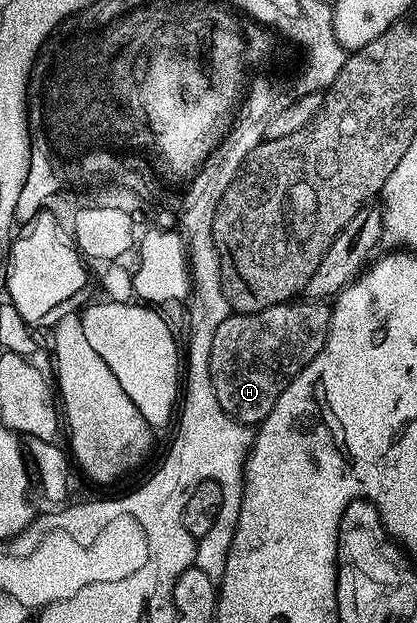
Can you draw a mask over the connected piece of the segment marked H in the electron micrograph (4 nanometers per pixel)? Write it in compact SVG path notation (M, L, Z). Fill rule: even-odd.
M304 298L257 312L232 312L214 334L208 363L218 402L238 422L259 425L282 390L323 350L331 331L332 310L322 300Z

